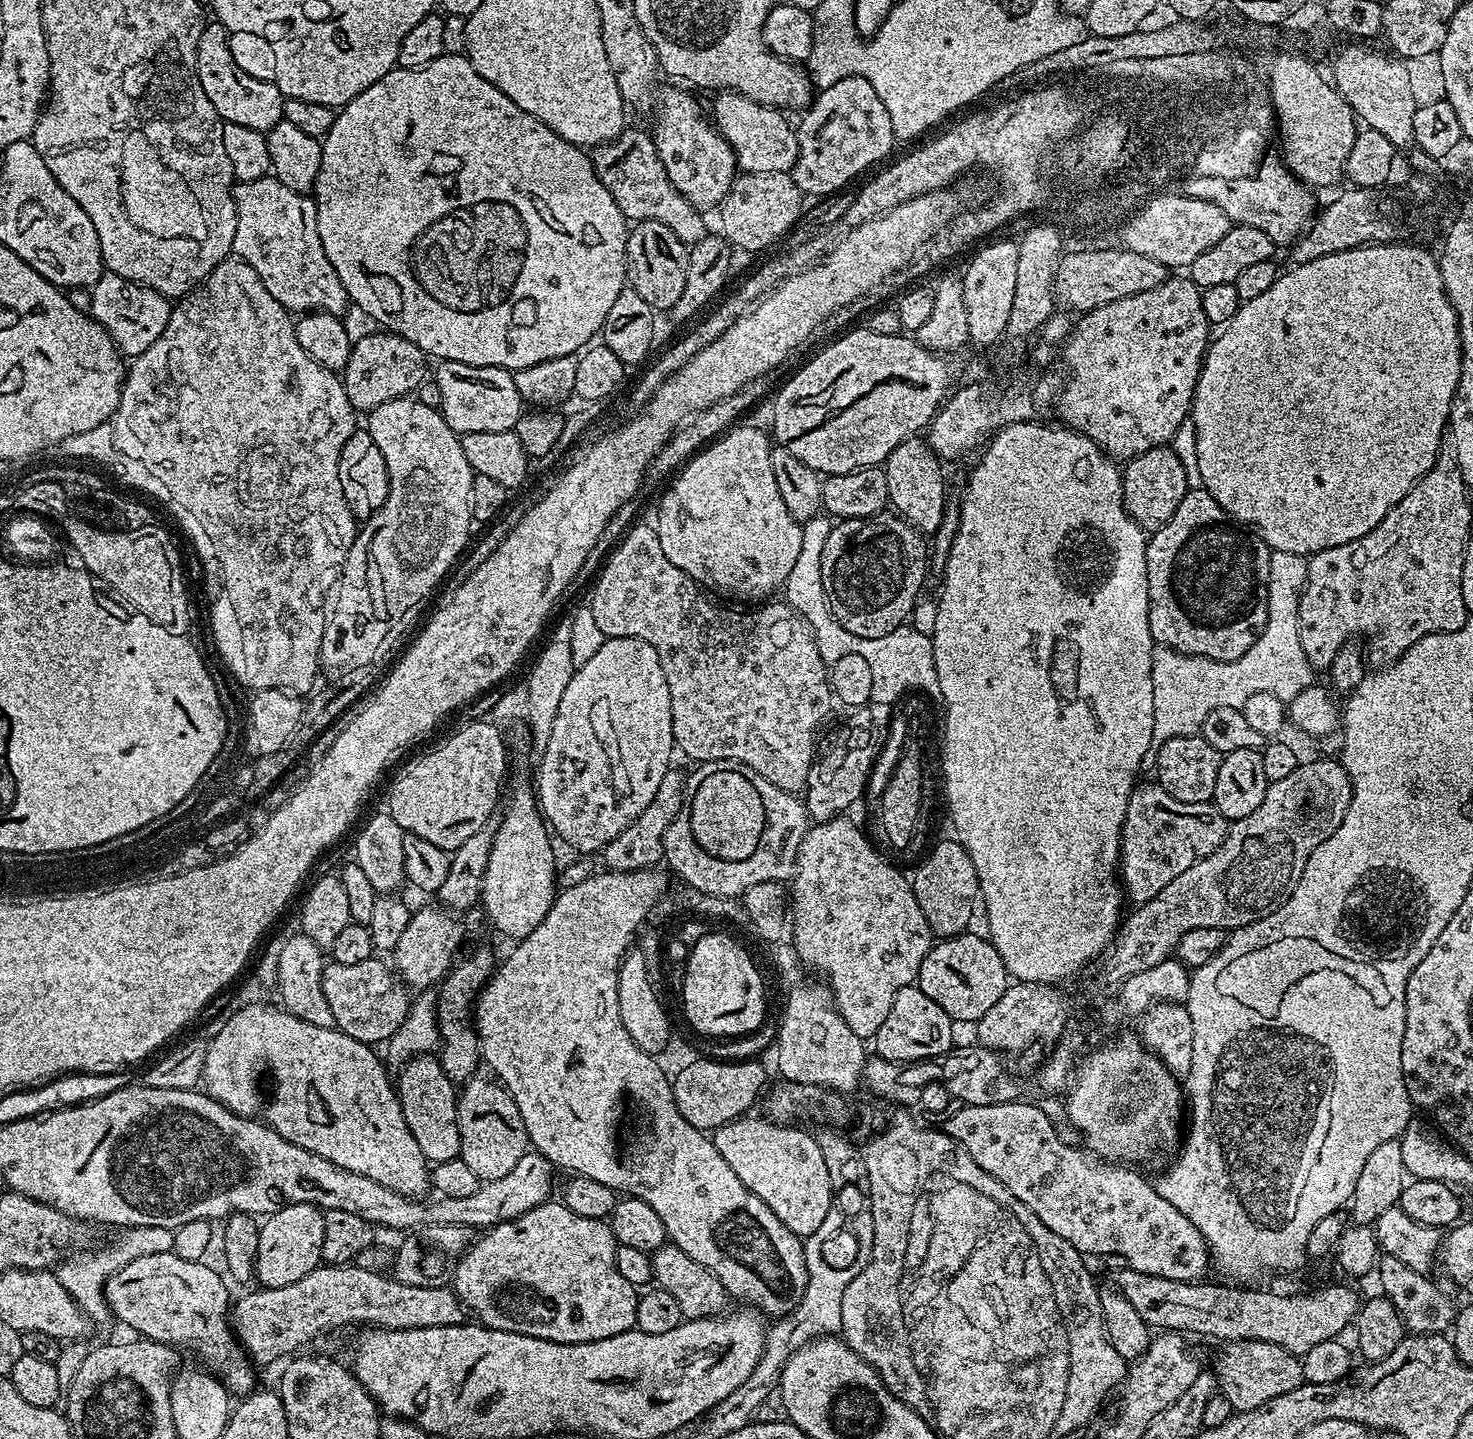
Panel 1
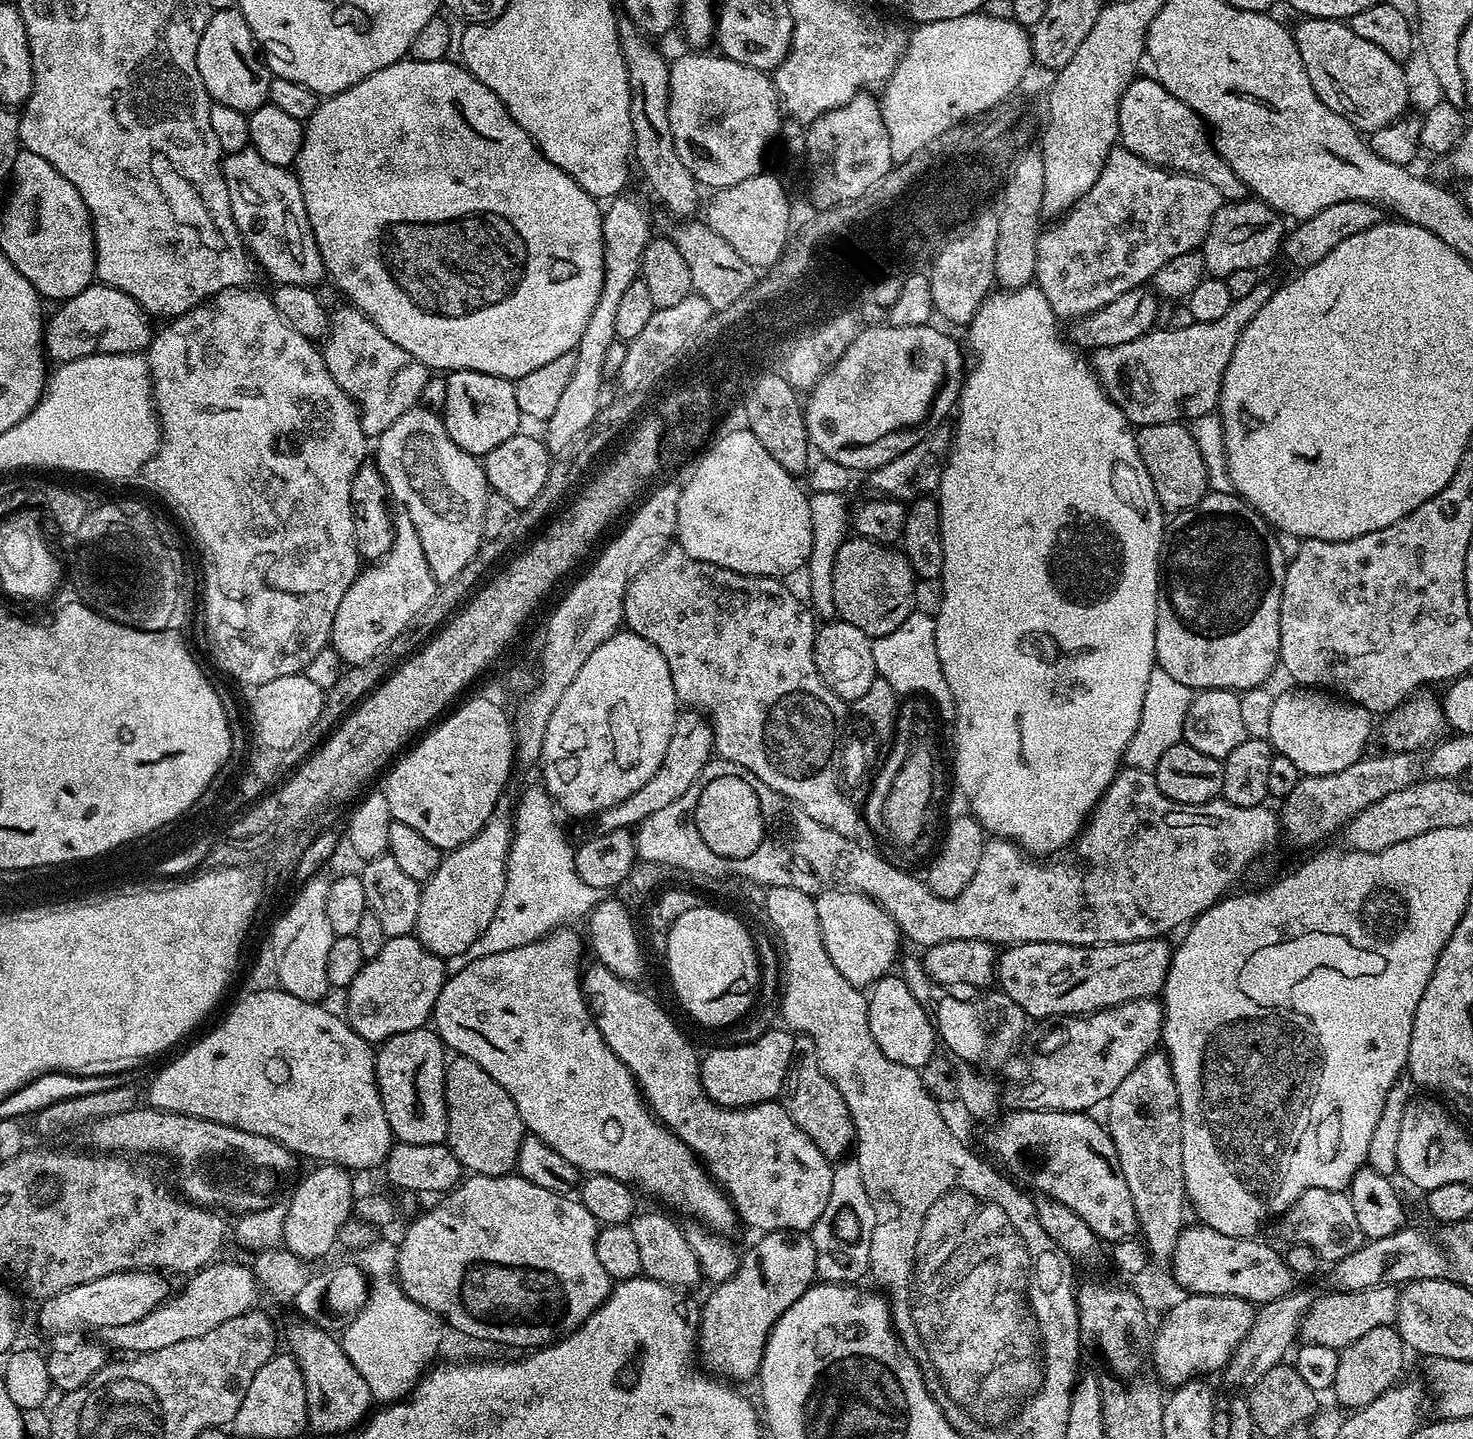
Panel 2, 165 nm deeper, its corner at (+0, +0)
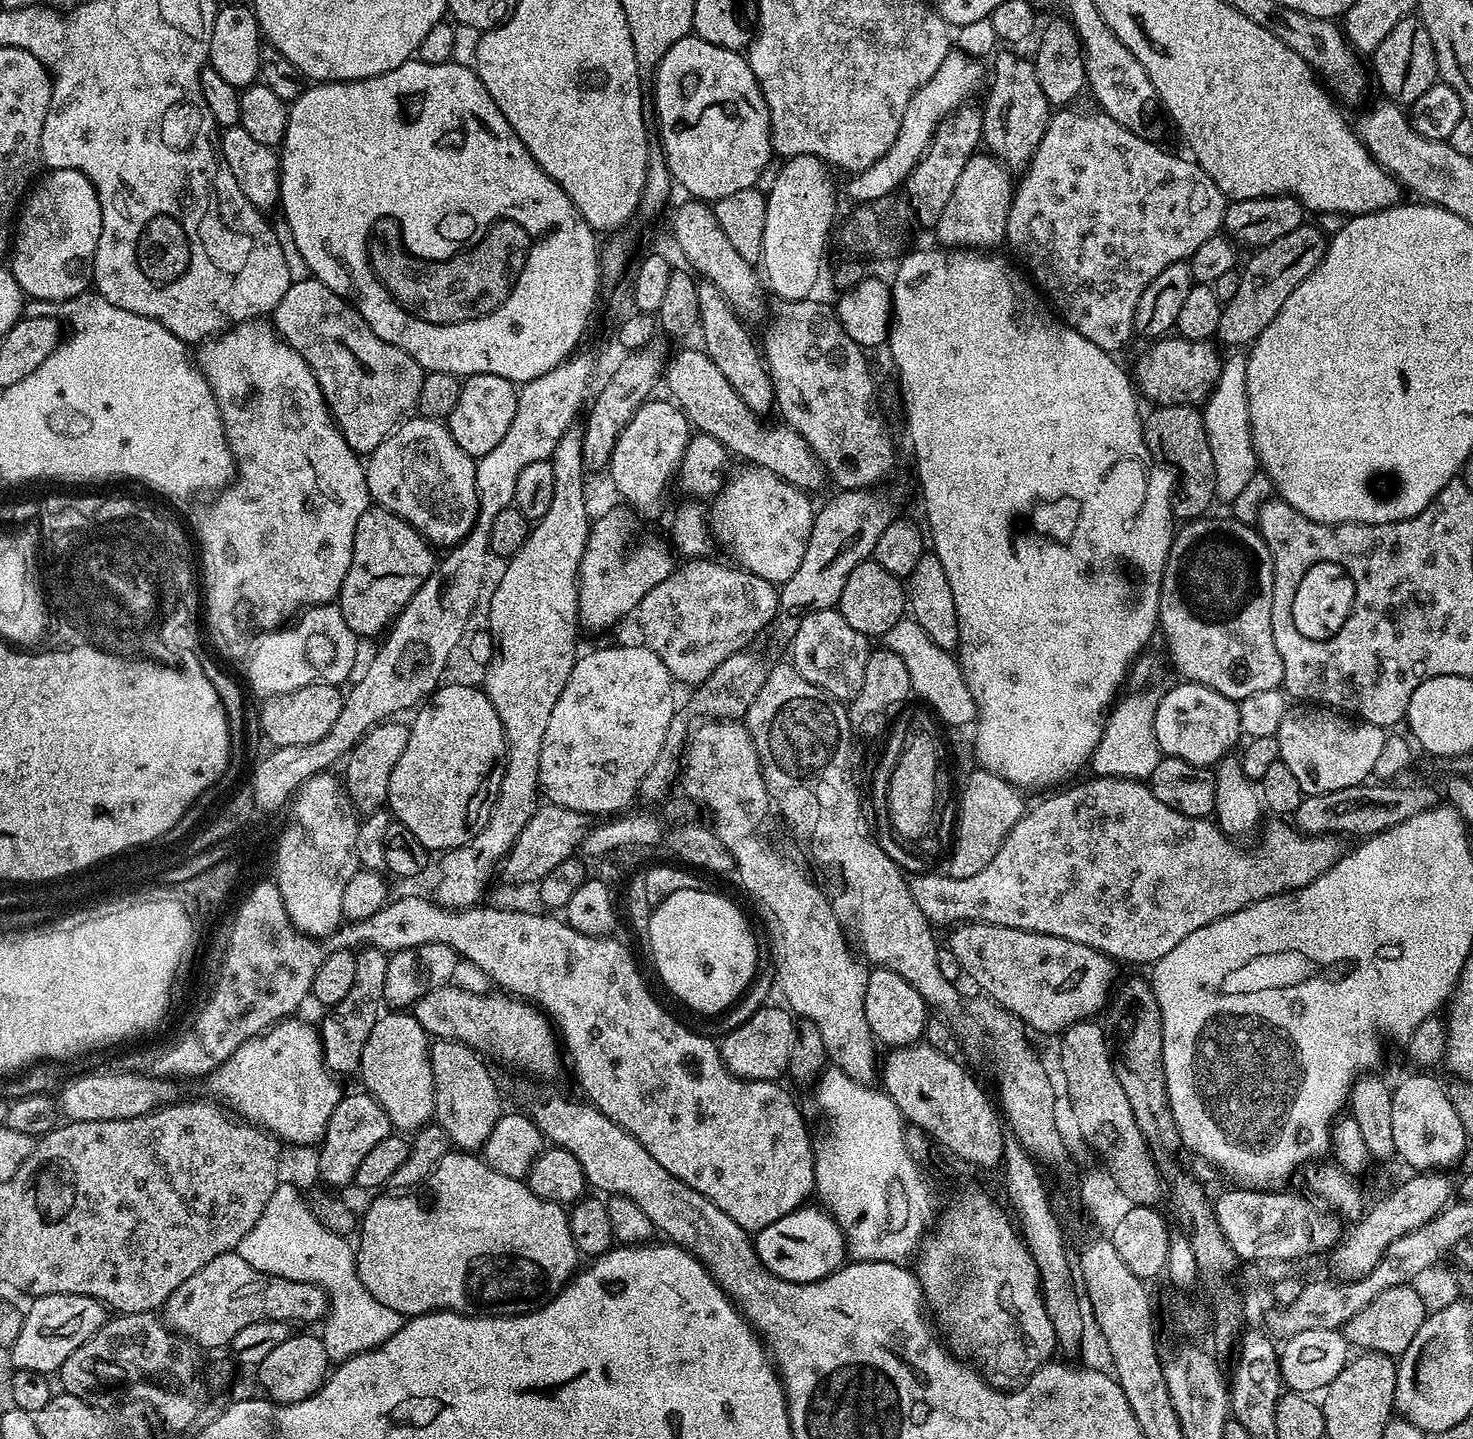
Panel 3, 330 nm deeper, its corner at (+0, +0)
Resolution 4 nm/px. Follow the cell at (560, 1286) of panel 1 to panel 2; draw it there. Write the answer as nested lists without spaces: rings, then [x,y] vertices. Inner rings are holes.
[[[475,1174],[469,1175],[467,1178],[461,1179],[460,1183],[452,1189],[451,1192],[443,1193],[439,1197],[440,1200],[433,1206],[429,1212],[424,1212],[408,1229],[404,1232],[404,1237],[398,1240],[396,1250],[396,1271],[395,1279],[400,1285],[400,1289],[408,1295],[414,1302],[418,1302],[426,1310],[437,1312],[440,1319],[444,1321],[449,1329],[452,1328],[456,1332],[461,1332],[464,1336],[473,1336],[476,1340],[493,1340],[496,1344],[513,1344],[516,1348],[524,1348],[520,1350],[535,1350],[541,1346],[547,1346],[560,1339],[561,1336],[569,1336],[575,1328],[580,1328],[586,1322],[586,1318],[590,1318],[590,1314],[594,1314],[594,1310],[604,1304],[606,1298],[612,1292],[614,1282],[606,1274],[606,1270],[602,1266],[602,1262],[598,1262],[598,1250],[596,1249],[596,1236],[600,1233],[601,1225],[596,1223],[594,1214],[590,1214],[590,1210],[586,1210],[586,1206],[580,1204],[579,1199],[573,1198],[571,1195],[562,1192],[551,1192],[550,1190],[542,1190],[542,1186],[534,1186],[534,1182],[526,1182],[526,1178],[522,1178],[519,1174],[509,1174],[506,1176],[478,1176]]]

